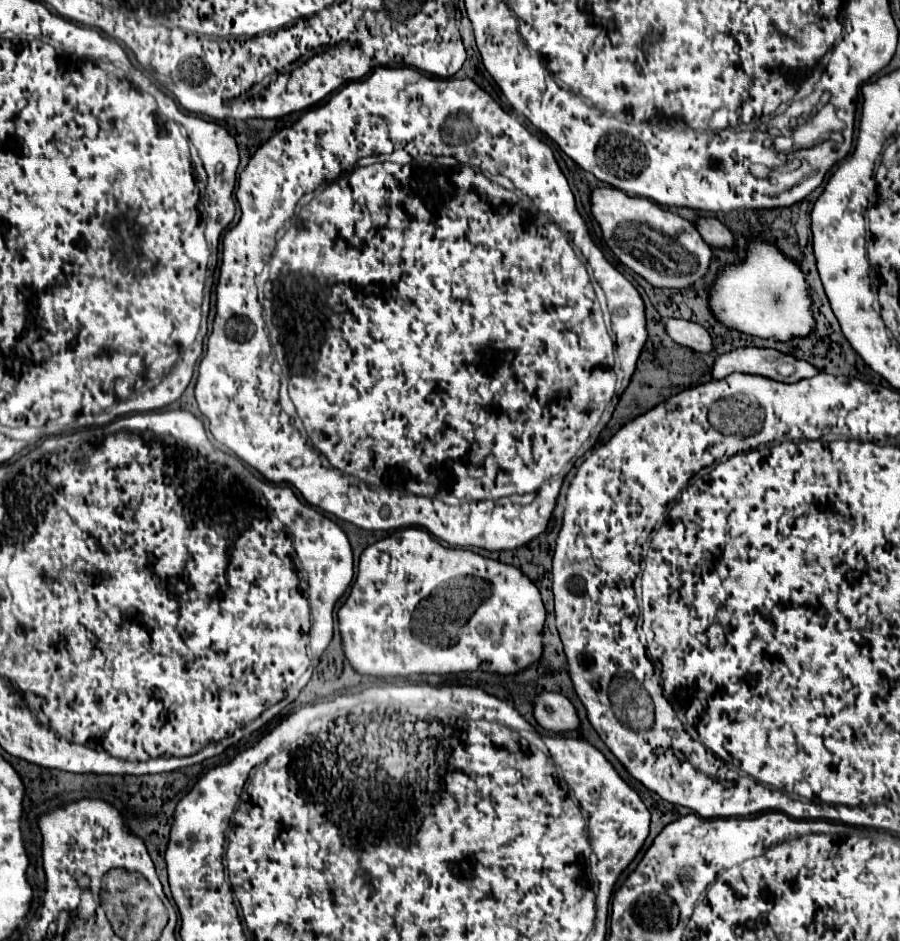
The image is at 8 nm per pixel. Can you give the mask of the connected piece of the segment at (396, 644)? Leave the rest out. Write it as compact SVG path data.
M403 528L393 532L391 536L367 546L359 558L359 570L357 580L351 586L349 598L339 608L339 630L341 630L341 646L343 654L353 666L353 670L361 676L373 676L373 678L391 678L391 676L413 676L413 674L457 674L457 672L475 672L487 666L487 672L507 676L507 674L519 674L527 670L531 664L537 664L543 658L543 626L545 626L547 610L541 600L541 592L535 586L535 582L523 574L519 568L511 564L497 562L493 558L485 558L473 550L467 548L451 548L447 544L441 544L433 536L429 536L423 528Z

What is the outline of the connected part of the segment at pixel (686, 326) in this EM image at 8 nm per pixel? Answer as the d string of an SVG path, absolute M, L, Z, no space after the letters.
M669 318L665 322L665 326L667 326L669 336L681 346L687 346L687 348L691 348L695 352L713 352L715 350L713 338L709 336L709 332L703 326L695 324L695 322Z

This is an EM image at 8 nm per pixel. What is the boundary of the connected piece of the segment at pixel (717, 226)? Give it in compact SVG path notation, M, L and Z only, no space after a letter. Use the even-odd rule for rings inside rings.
M699 218L697 230L709 246L723 248L723 250L735 250L735 238L731 230L723 226L717 218Z

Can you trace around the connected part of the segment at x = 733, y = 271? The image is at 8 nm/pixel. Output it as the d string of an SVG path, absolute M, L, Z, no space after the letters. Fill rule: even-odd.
M751 242L743 264L727 266L713 284L711 308L729 328L759 338L789 340L811 330L811 300L805 276L797 264L787 260L775 246Z

